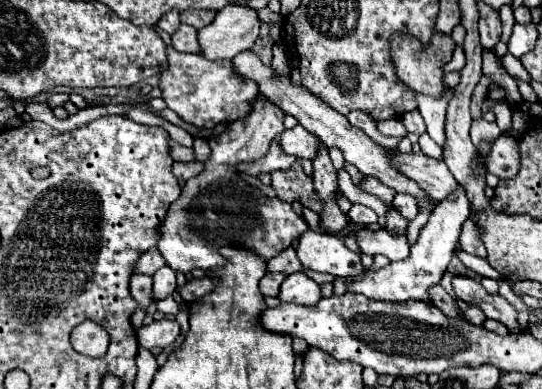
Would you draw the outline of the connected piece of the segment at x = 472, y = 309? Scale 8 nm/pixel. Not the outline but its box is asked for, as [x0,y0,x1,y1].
[457,301,487,325]

